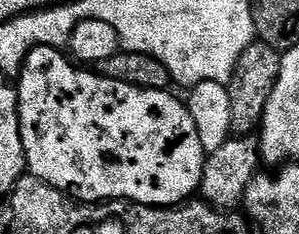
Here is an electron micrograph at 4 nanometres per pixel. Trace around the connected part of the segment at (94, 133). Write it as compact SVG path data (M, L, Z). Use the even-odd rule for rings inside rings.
M37 46L25 58L25 66L19 75L17 88L17 111L21 117L21 139L25 149L25 165L28 173L39 181L53 186L82 204L102 204L112 198L126 198L126 203L138 206L175 207L192 199L200 191L206 160L203 144L199 144L199 132L195 129L195 120L191 120L191 112L184 101L181 102L169 90L148 90L131 84L123 84L119 80L104 78L89 68L82 68L68 53L50 46Z

